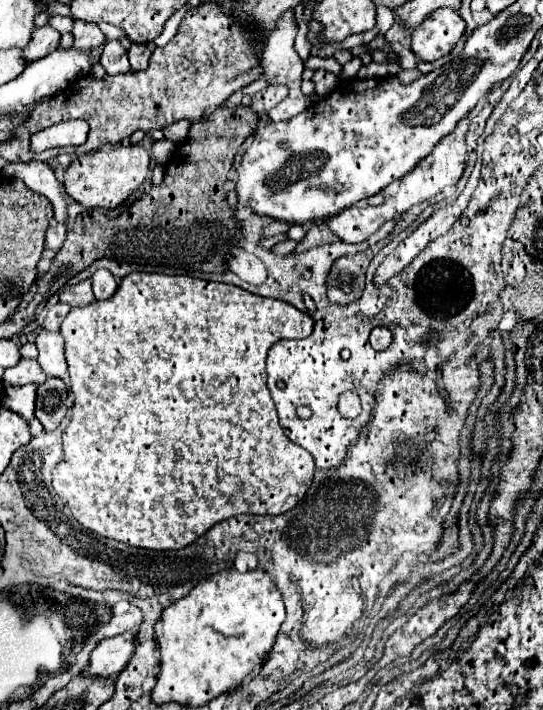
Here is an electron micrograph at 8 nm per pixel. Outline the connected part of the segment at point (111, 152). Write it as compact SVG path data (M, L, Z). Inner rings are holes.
M139 144L105 148L91 154L77 156L65 170L63 182L67 194L77 200L83 208L117 208L129 194L143 184L149 170L149 154Z

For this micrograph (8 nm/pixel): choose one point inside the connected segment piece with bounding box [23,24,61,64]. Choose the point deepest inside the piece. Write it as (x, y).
(44, 40)

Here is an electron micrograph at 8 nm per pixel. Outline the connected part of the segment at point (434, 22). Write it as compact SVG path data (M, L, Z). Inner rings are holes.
M439 8L431 12L411 34L411 50L425 62L447 56L465 32L465 22L457 10Z

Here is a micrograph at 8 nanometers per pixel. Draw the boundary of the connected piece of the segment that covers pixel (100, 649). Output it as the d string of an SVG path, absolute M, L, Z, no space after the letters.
M125 632L125 634L113 636L113 638L101 640L95 646L95 650L91 652L85 674L93 676L93 678L117 676L125 668L125 664L131 660L135 646L137 644L135 644L133 632Z

